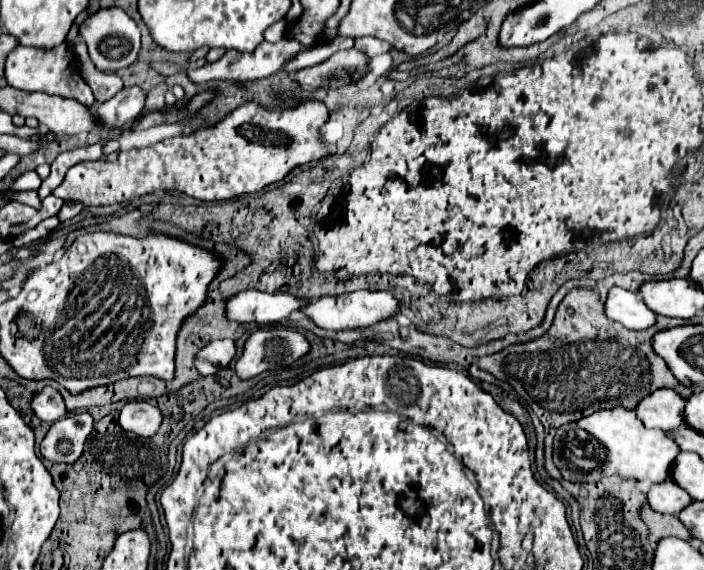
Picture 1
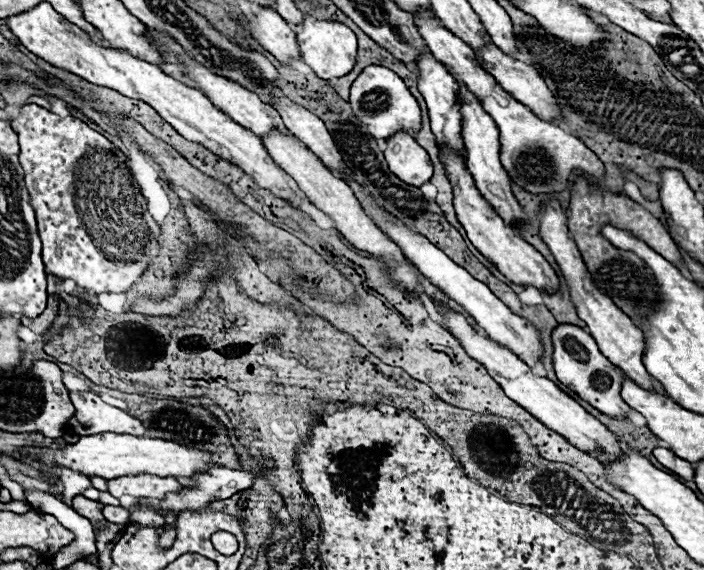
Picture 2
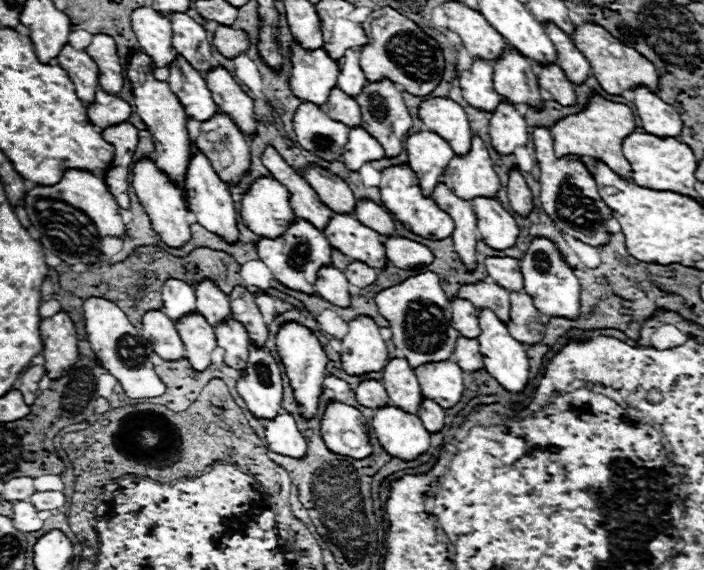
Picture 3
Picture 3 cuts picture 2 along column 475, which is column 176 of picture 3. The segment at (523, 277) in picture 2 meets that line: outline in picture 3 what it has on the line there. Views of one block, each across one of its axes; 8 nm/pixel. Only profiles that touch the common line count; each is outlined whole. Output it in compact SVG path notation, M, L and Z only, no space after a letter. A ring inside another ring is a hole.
M142 158L132 166L132 188L140 198L146 214L152 220L152 228L160 234L162 242L168 246L182 246L190 238L190 224L188 224L188 208L184 204L184 196L180 188L168 180L168 176L156 166L154 160Z

